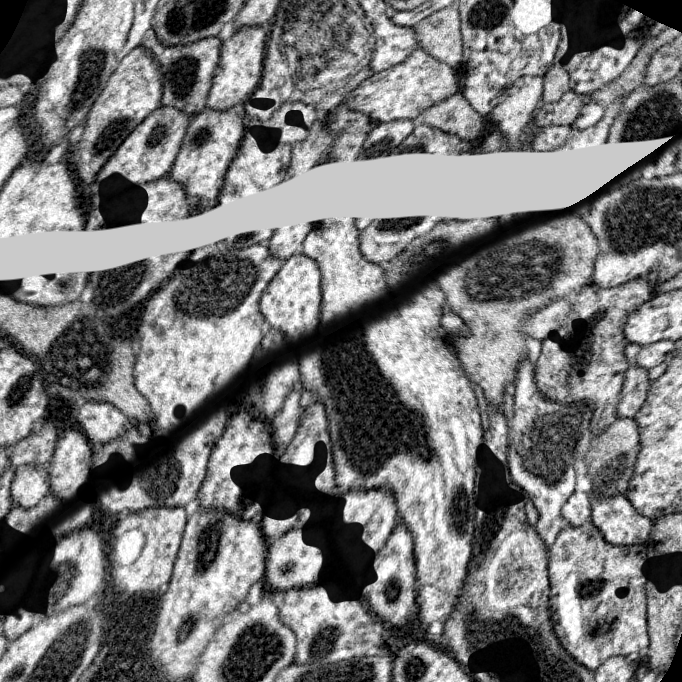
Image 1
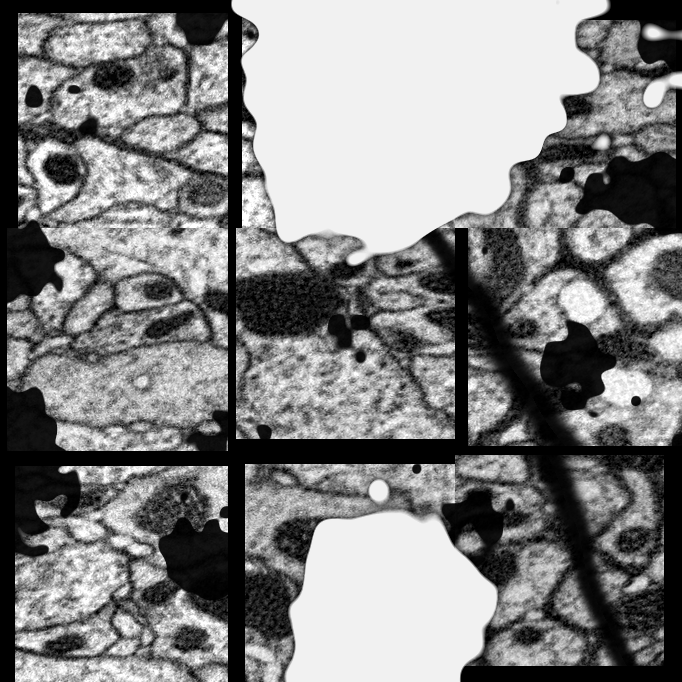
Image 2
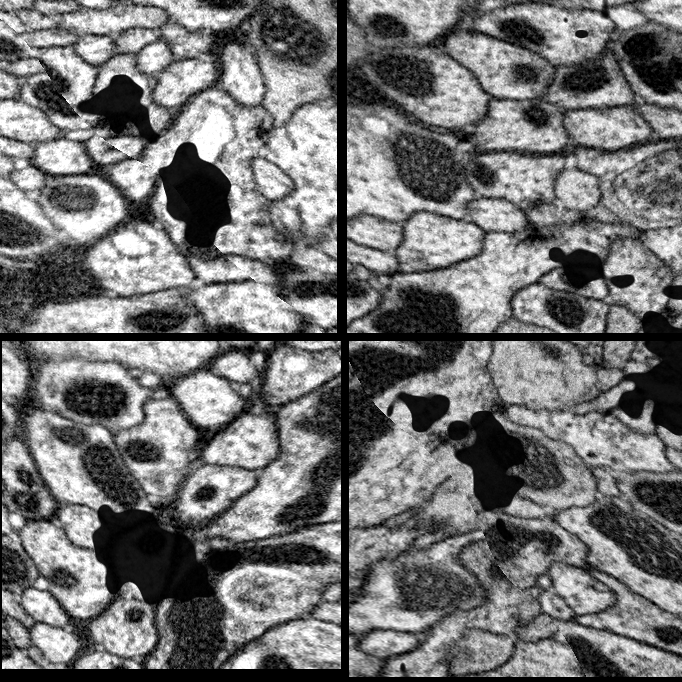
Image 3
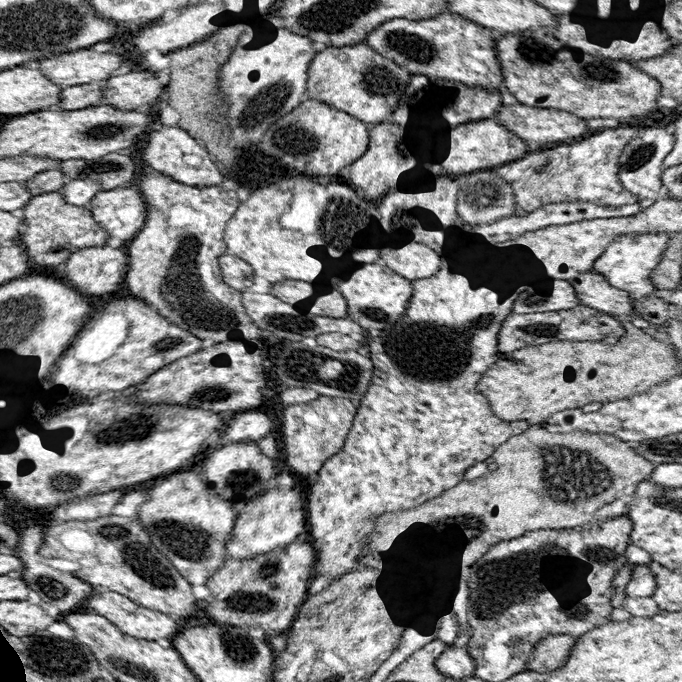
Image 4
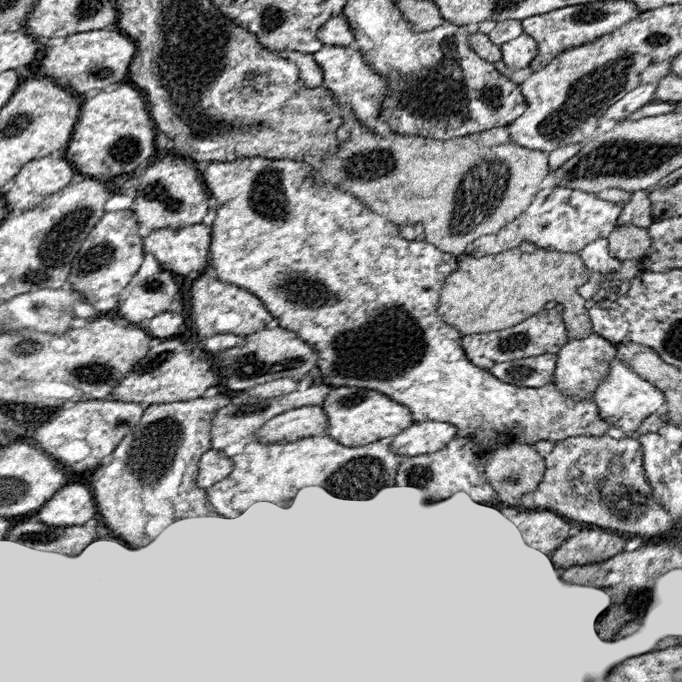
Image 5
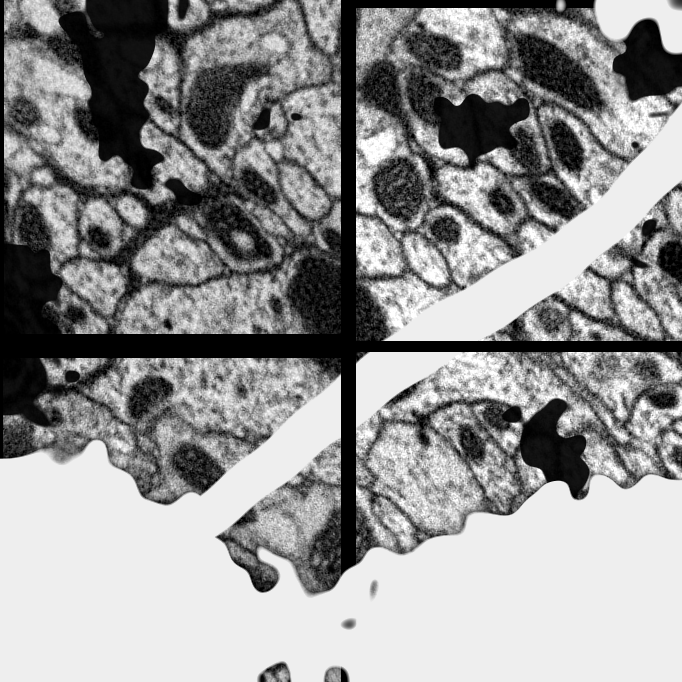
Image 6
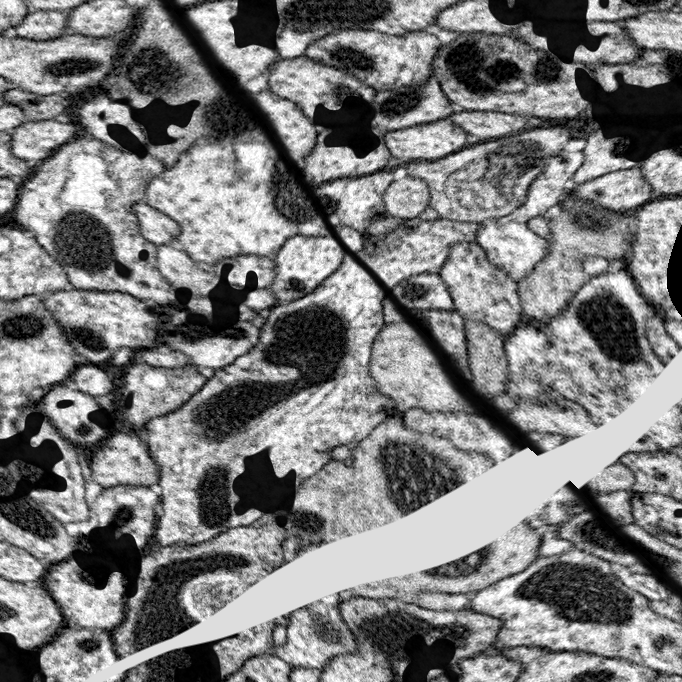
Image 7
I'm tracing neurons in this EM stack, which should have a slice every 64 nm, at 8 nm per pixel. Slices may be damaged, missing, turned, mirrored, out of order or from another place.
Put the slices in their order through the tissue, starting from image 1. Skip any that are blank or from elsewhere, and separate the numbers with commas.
1, 3, 7, 5, 6, 4, 2

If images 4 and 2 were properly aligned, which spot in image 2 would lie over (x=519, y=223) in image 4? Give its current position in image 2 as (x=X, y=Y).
(x=177, y=223)

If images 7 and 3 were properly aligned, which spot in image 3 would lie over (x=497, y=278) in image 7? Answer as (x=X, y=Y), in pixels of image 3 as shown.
(x=656, y=283)

